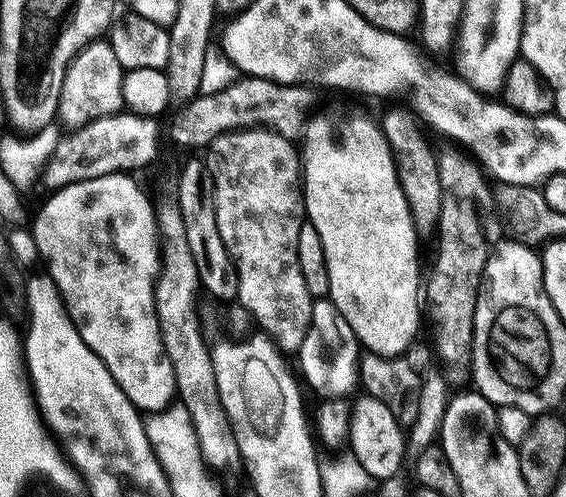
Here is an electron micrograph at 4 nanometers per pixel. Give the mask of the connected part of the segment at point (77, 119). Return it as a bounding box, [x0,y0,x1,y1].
[57,41,125,129]

